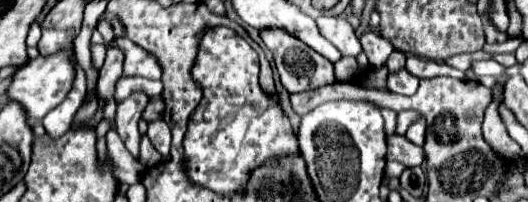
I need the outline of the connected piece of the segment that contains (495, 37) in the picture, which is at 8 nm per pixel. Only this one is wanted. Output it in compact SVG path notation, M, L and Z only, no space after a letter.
M483 18L483 28L485 28L487 42L491 42L491 44L493 44L493 42L505 42L505 40L507 40L507 34L493 30L493 26L487 22L487 18Z

